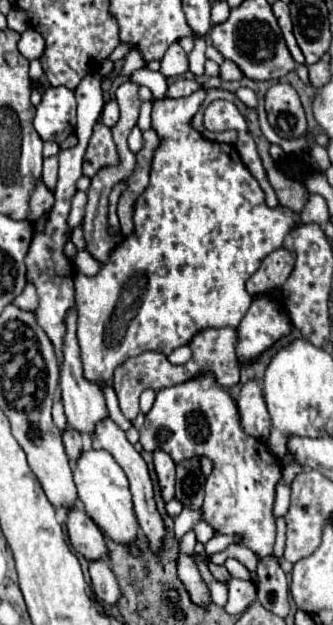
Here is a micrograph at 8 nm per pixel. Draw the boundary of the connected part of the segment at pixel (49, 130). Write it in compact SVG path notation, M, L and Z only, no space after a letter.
M66 86L48 88L36 106L34 128L44 142L62 142L76 130L76 98Z

